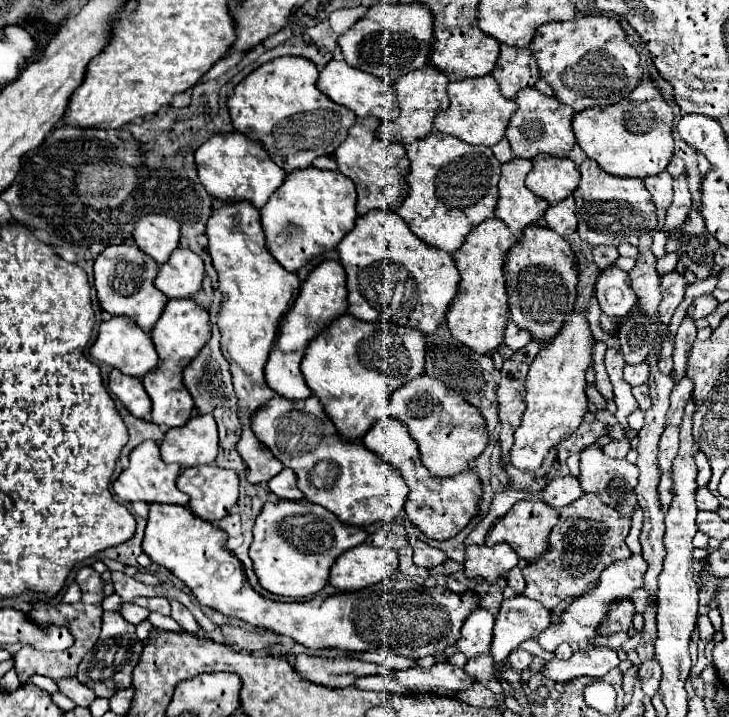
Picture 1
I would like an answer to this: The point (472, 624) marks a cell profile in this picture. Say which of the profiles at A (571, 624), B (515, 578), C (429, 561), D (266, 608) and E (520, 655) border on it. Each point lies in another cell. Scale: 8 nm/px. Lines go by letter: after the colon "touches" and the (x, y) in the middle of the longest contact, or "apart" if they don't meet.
A: apart
B: apart
C: apart
D: touches (463, 622)
E: apart

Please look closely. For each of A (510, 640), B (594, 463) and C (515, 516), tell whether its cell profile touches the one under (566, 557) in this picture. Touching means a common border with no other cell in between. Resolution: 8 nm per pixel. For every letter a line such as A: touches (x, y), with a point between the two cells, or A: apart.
A: touches (538, 602)
B: touches (608, 505)
C: touches (547, 538)

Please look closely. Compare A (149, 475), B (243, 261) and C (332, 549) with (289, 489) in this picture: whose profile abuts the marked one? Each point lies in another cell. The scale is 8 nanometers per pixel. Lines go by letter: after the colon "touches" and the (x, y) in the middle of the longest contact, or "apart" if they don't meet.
A: apart
B: touches (274, 475)
C: touches (288, 499)

